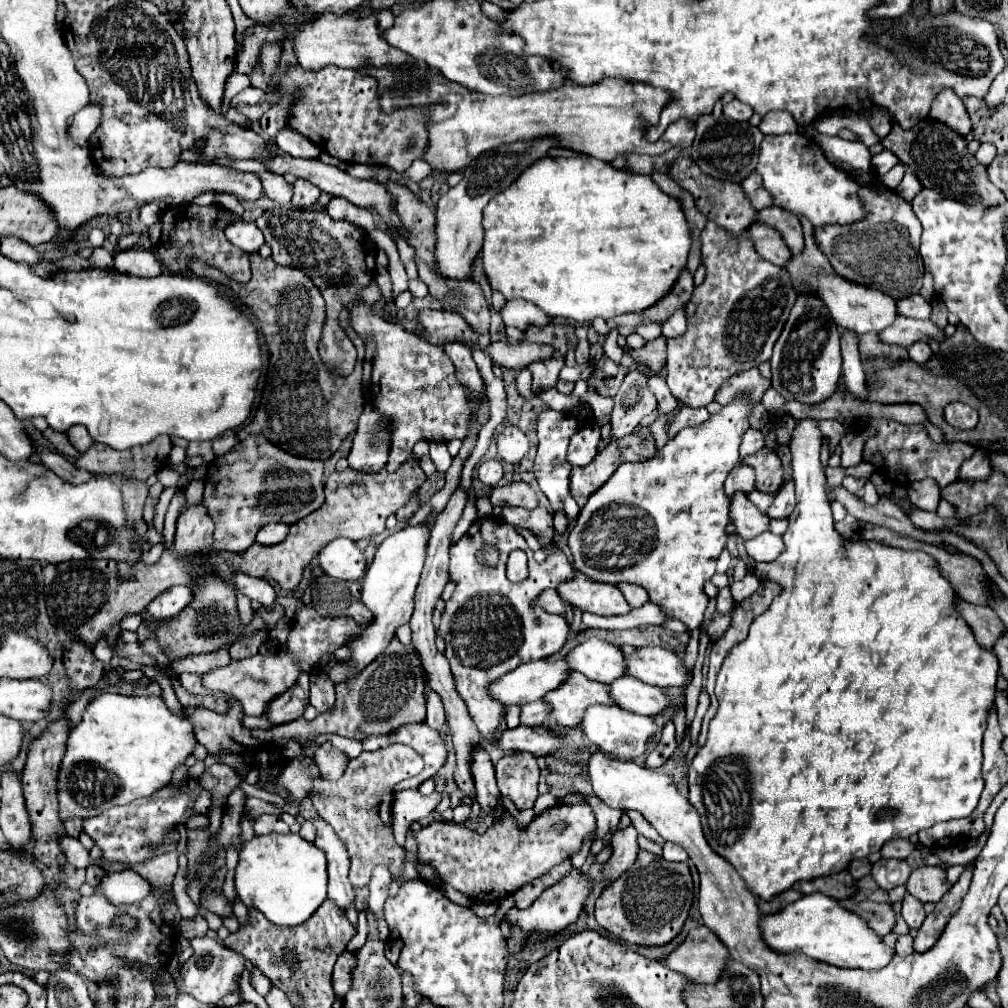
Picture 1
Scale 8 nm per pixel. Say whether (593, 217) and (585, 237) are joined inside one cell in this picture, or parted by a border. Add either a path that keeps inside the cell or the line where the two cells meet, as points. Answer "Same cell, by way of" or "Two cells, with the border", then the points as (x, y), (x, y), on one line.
Same cell, by way of (589, 227)

